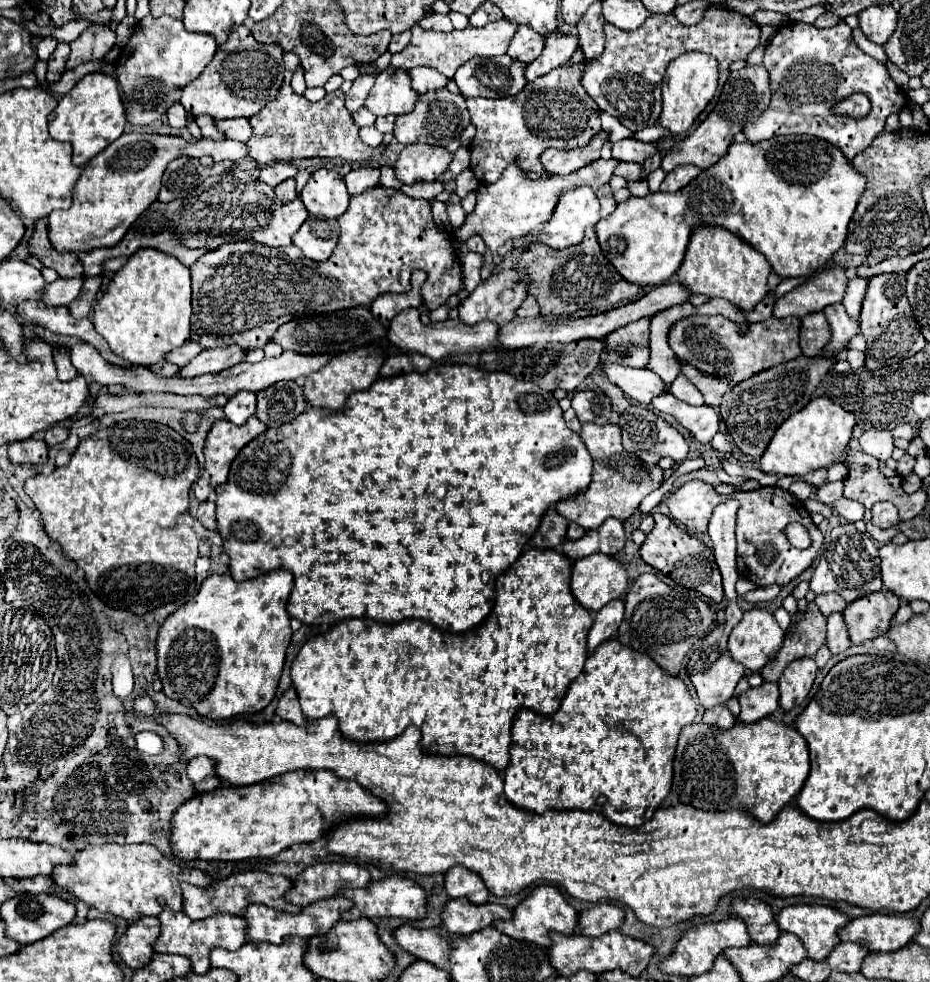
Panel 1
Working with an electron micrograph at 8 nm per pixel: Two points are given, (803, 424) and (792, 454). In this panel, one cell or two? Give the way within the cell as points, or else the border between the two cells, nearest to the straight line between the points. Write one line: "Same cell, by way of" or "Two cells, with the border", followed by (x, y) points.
Same cell, by way of (805, 442)

